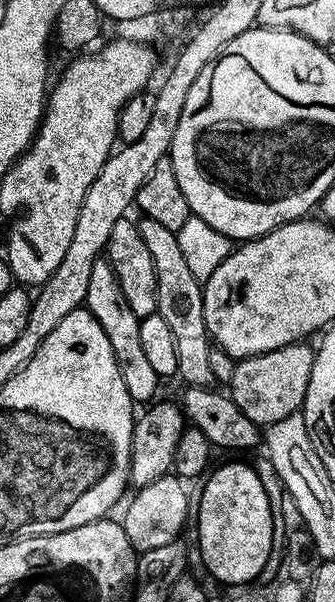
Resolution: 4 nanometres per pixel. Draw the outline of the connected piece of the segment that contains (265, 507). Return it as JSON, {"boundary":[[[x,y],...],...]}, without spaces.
{"boundary":[[[229,462],[217,470],[212,469],[206,477],[203,496],[199,500],[198,550],[209,568],[209,572],[224,586],[245,586],[254,583],[271,558],[271,545],[277,534],[277,518],[273,513],[273,498],[261,488],[254,465],[243,462]]]}

